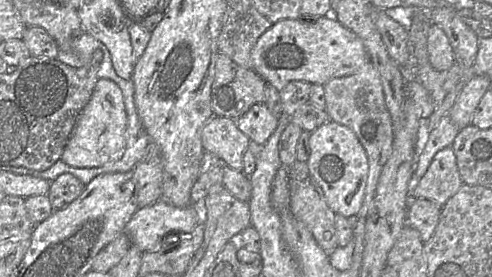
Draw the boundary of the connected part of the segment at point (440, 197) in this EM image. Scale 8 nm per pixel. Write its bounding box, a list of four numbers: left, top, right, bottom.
[411,147,463,206]

